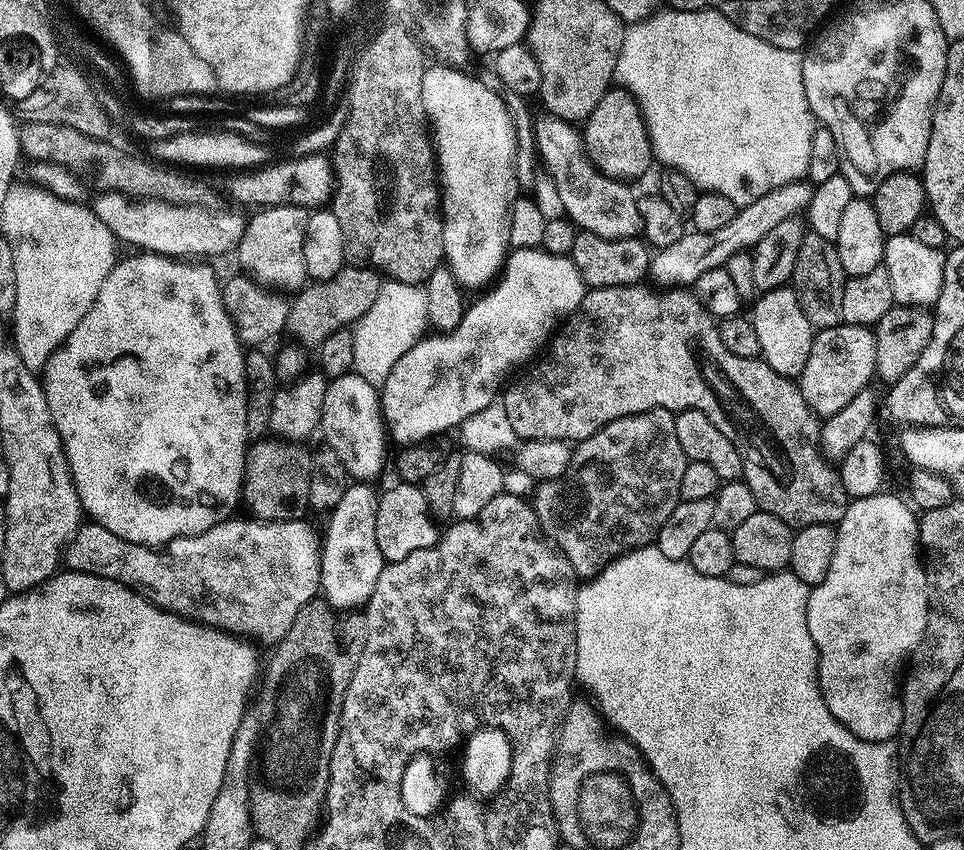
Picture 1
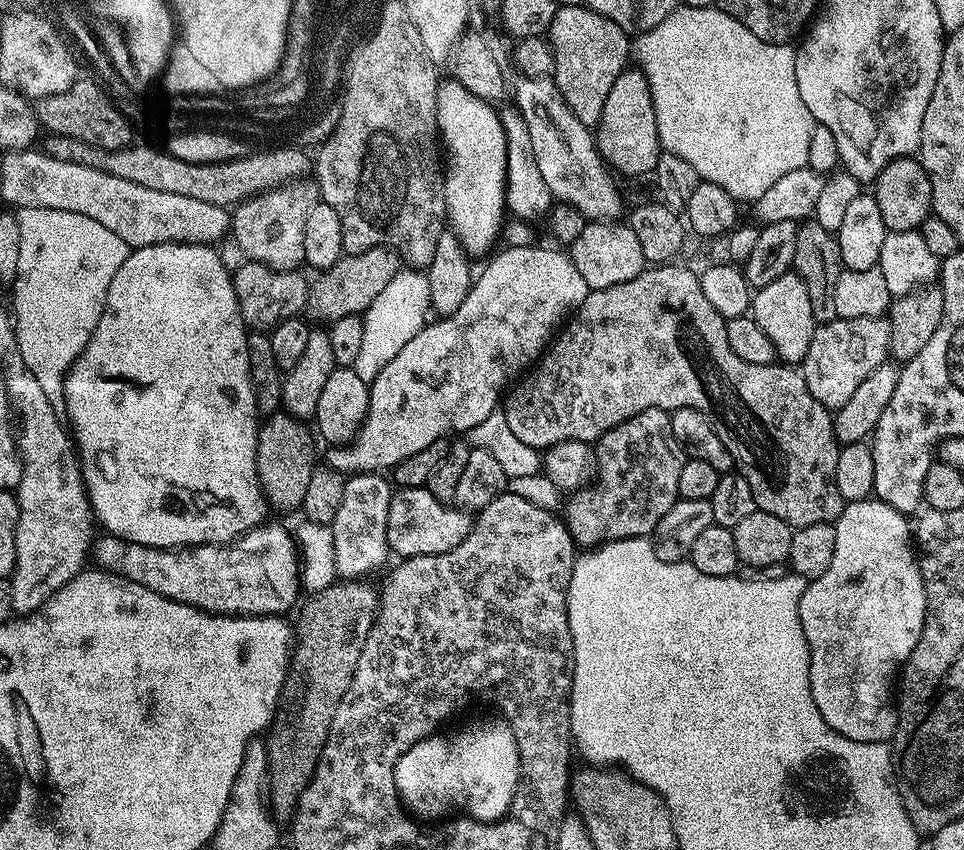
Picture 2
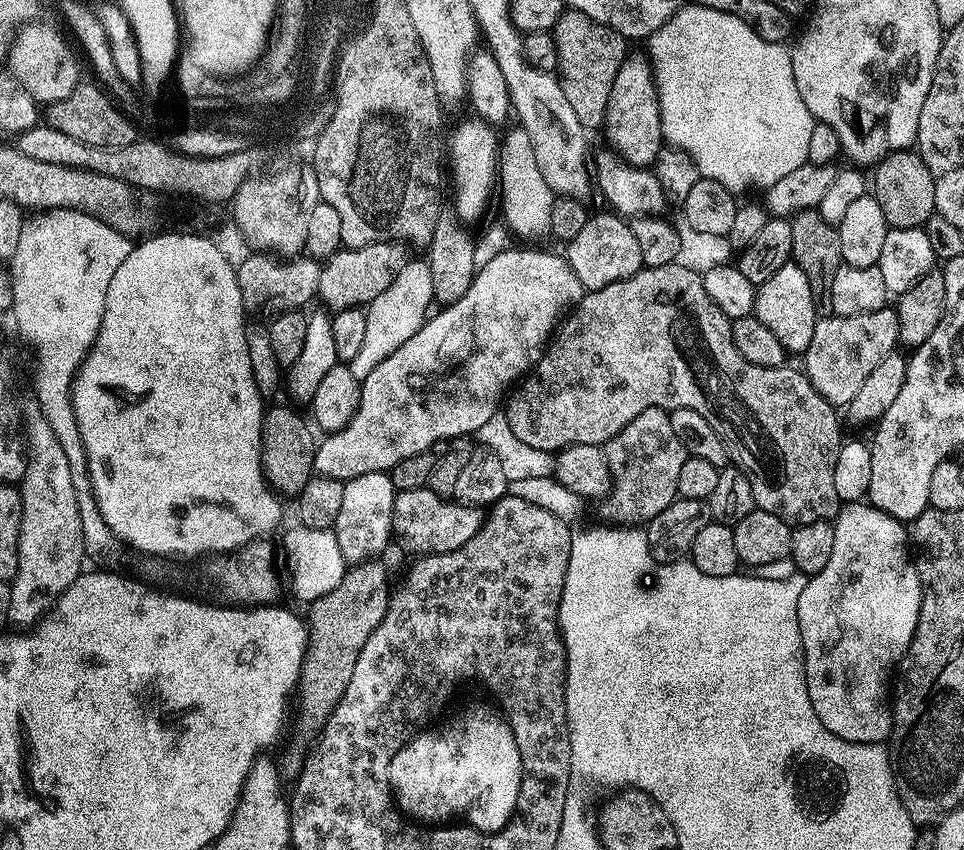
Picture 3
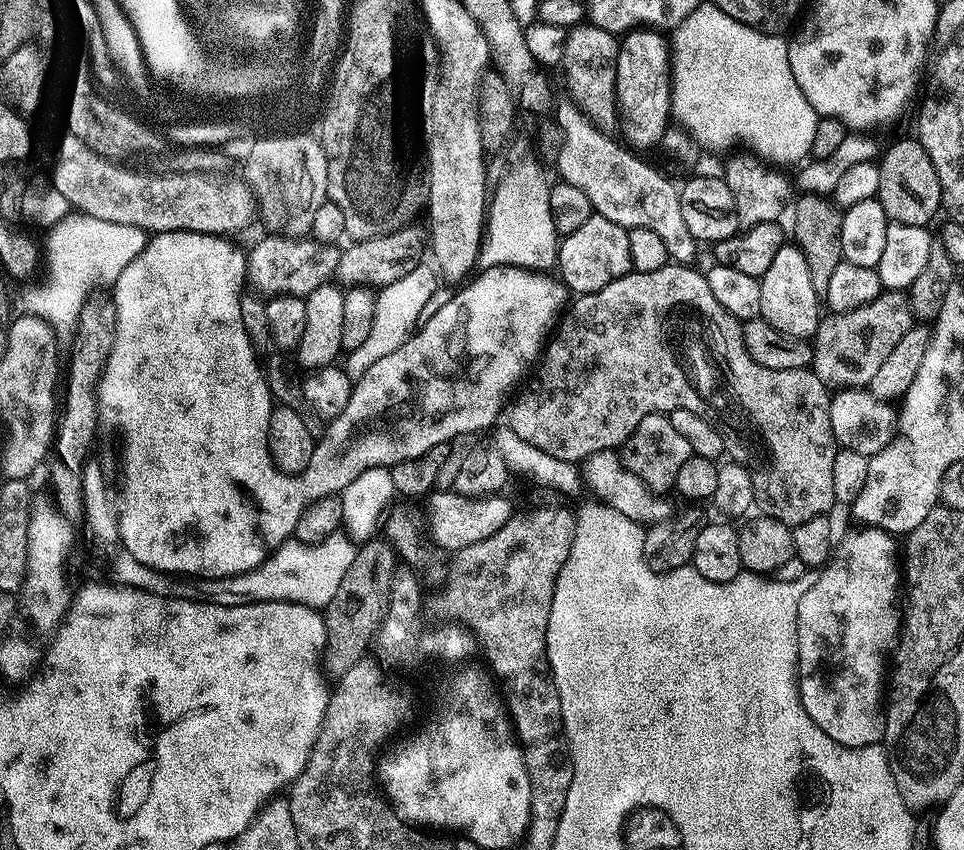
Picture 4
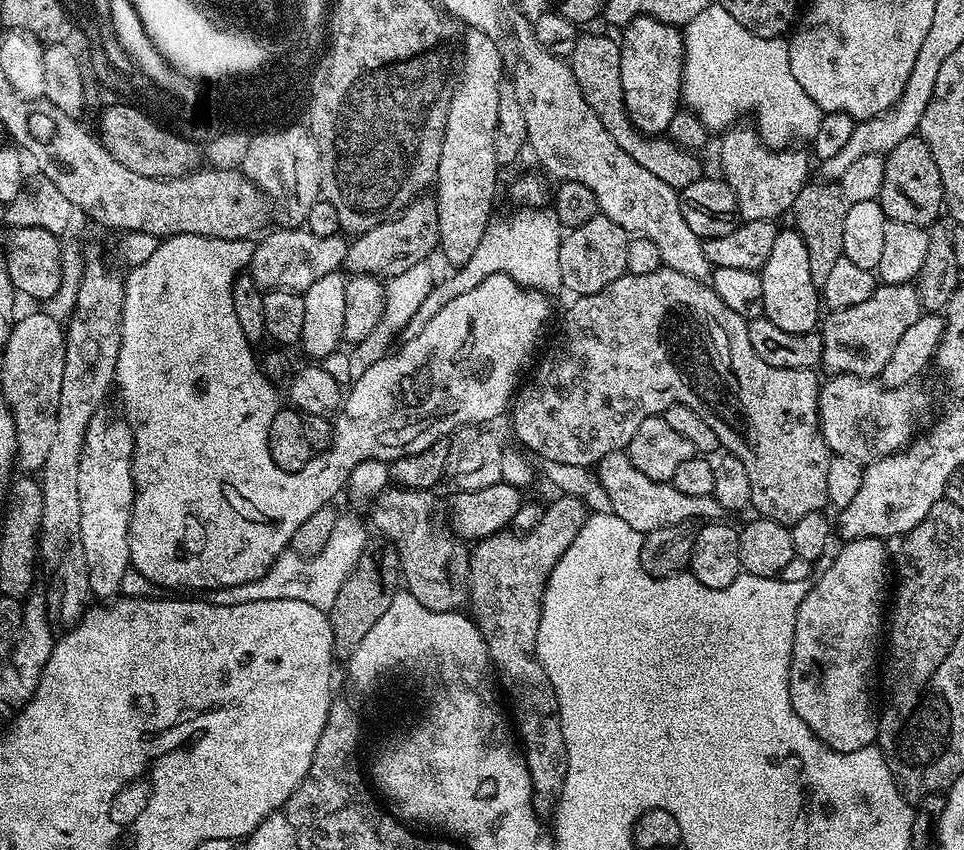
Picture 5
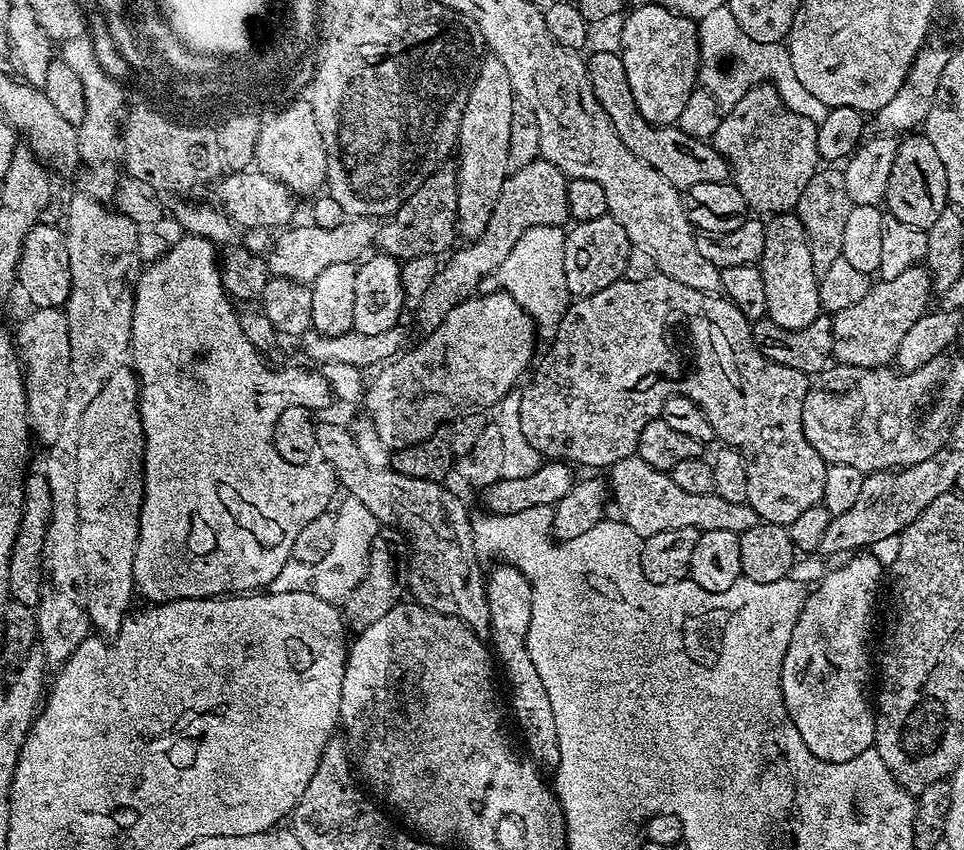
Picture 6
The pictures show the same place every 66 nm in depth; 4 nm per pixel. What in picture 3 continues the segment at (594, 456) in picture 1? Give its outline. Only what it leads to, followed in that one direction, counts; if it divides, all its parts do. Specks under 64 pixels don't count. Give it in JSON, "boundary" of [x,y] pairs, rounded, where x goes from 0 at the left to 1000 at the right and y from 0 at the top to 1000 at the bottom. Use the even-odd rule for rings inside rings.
{"boundary":[[[688,480],[666,482],[658,496],[650,499],[641,511],[637,511],[624,524],[627,538],[637,561],[637,585],[639,584],[639,607],[648,612],[648,618],[664,619],[678,611],[691,595],[703,587],[703,562],[707,559],[707,544],[712,544],[714,531],[707,525],[703,511],[699,511],[699,501],[695,501],[695,488]]]}

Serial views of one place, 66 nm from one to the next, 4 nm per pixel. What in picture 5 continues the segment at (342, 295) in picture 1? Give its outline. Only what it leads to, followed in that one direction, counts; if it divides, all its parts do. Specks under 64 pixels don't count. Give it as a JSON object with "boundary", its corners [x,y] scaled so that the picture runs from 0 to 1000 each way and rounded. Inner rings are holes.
{"boundary":[[[437,228],[423,240],[407,259],[388,266],[383,273],[374,273],[361,288],[357,315],[371,325],[406,327],[444,306],[455,288],[454,247],[447,229]]]}

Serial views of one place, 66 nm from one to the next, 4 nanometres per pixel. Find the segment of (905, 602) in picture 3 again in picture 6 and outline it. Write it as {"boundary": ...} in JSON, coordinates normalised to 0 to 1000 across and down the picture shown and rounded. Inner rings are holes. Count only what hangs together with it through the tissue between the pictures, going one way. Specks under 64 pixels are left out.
{"boundary":[[[888,652],[877,661],[872,668],[856,672],[854,682],[841,693],[842,696],[837,698],[836,705],[830,712],[830,721],[828,722],[828,732],[822,739],[820,746],[820,760],[815,760],[815,774],[811,779],[811,793],[809,794],[809,811],[811,812],[811,821],[815,835],[820,840],[820,845],[824,849],[824,854],[828,854],[828,864],[832,864],[832,873],[836,873],[836,878],[840,878],[840,885],[853,892],[857,896],[882,896],[882,892],[890,892],[890,887],[894,887],[899,880],[906,879],[909,874],[909,840],[907,836],[906,825],[896,813],[900,809],[900,794],[906,794],[907,781],[900,778],[900,752],[905,748],[905,719],[909,715],[909,695],[913,692],[913,664],[907,655],[900,654],[905,652]]]}

